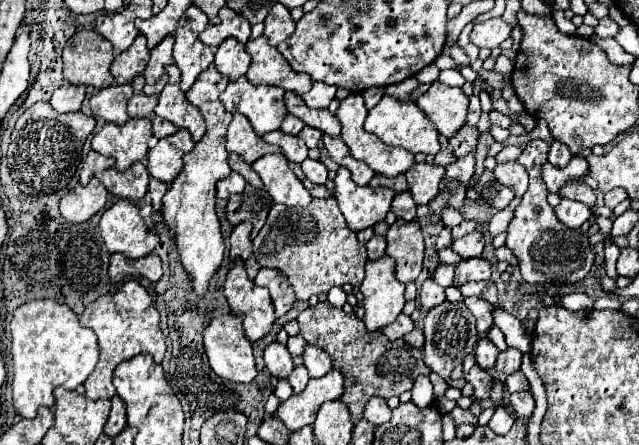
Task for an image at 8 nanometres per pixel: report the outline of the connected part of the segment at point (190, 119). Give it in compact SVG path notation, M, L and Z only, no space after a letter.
M168 65L166 73L168 73L168 83L166 83L164 91L160 93L160 101L154 109L154 113L162 119L172 121L176 127L188 129L192 139L200 141L204 131L206 131L206 123L204 123L202 113L186 99L186 93L180 89L178 67Z

